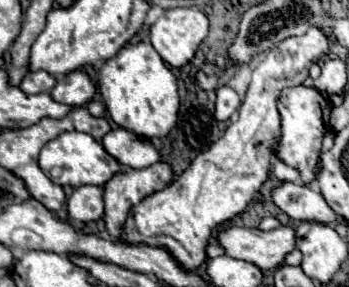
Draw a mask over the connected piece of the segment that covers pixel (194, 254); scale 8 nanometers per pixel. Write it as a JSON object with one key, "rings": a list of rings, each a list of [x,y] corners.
{"rings":[[[311,27],[301,37],[283,39],[275,49],[271,49],[253,71],[237,121],[233,121],[223,137],[219,137],[207,151],[199,153],[179,179],[163,191],[149,195],[129,211],[123,241],[167,247],[183,267],[197,271],[197,267],[207,259],[205,247],[213,229],[243,213],[271,173],[271,157],[275,157],[279,147],[277,143],[281,139],[281,117],[277,109],[279,93],[285,87],[301,85],[309,77],[309,67],[319,63],[327,53],[327,35],[317,27]]]}

